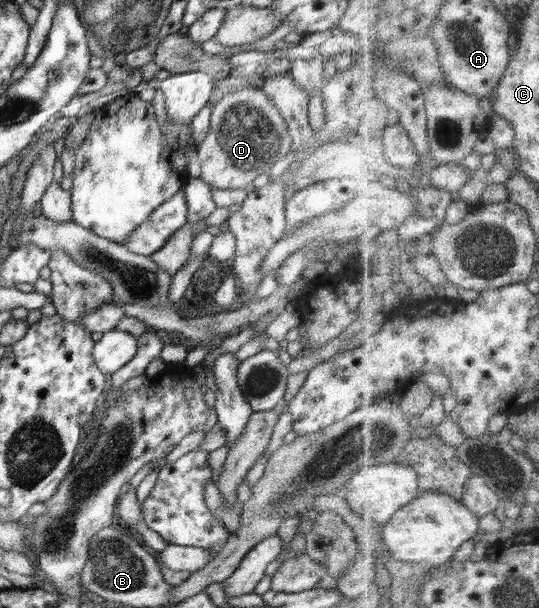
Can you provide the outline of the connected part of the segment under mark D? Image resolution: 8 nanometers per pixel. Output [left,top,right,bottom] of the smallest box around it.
[195,88,291,190]

